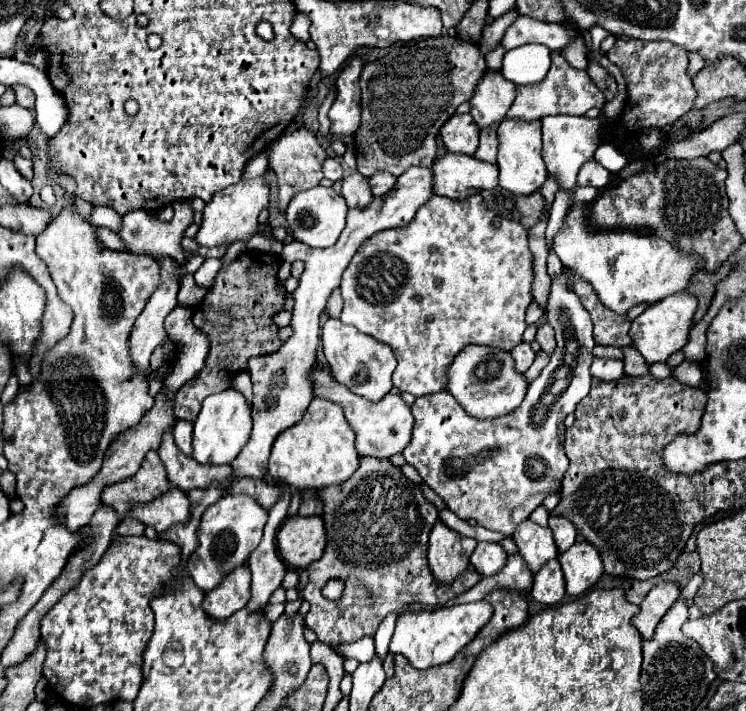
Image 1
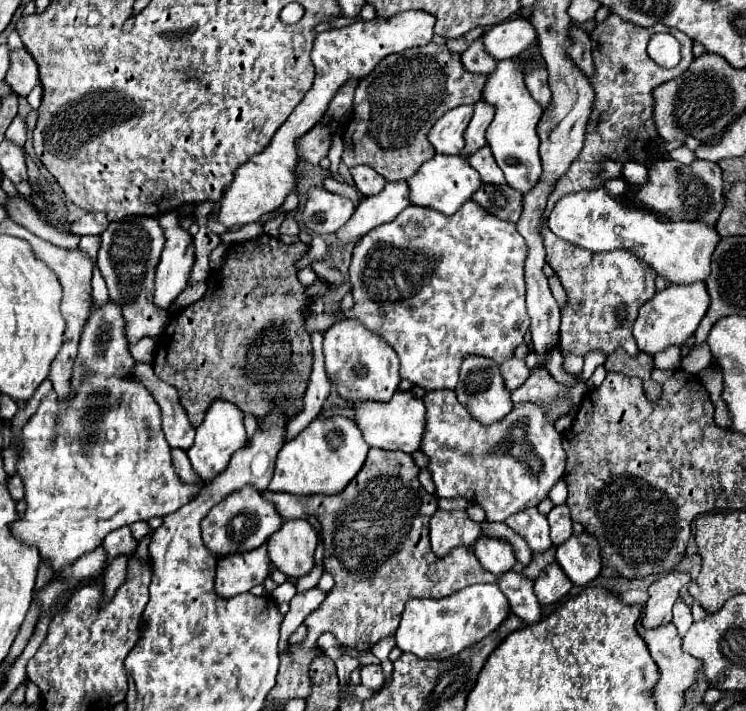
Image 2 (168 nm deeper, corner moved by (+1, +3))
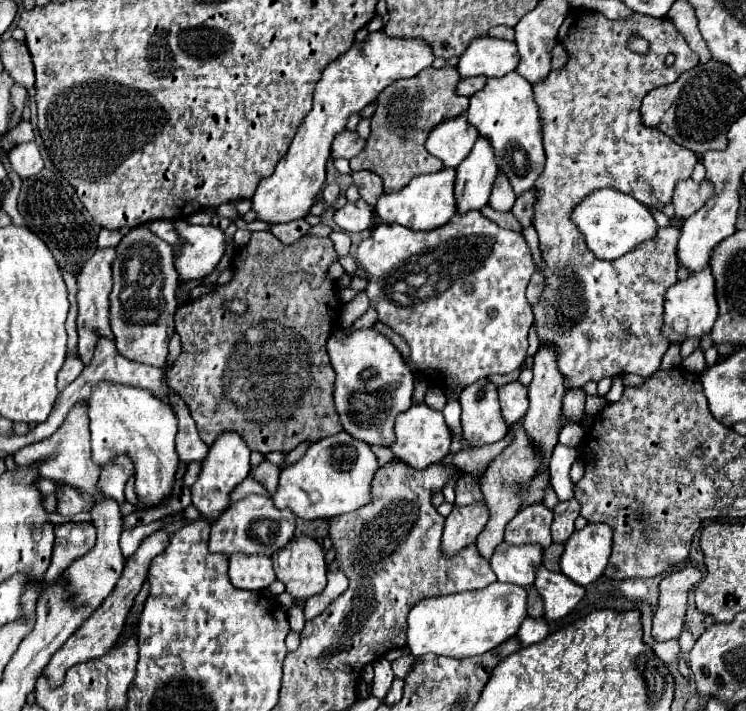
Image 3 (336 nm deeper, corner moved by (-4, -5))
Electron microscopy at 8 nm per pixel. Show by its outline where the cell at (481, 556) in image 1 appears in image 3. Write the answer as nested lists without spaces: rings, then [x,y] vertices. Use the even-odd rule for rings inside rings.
[[[502,542],[496,546],[490,566],[500,582],[528,586],[534,582],[534,572],[542,564],[542,548],[534,544],[512,546]]]

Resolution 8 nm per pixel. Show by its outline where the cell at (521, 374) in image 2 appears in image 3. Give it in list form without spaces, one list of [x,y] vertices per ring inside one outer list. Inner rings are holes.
[[[514,380],[510,384],[504,384],[498,390],[498,394],[500,394],[500,406],[502,406],[504,420],[508,424],[522,420],[528,410],[528,388],[520,380]]]

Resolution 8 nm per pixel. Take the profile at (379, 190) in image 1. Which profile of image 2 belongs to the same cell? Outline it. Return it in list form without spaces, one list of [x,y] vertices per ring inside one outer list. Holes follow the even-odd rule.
[[[355,166],[355,168],[351,168],[351,176],[353,176],[353,182],[355,182],[355,188],[363,196],[379,194],[383,190],[383,186],[385,186],[385,178],[381,174],[377,174],[369,166]]]

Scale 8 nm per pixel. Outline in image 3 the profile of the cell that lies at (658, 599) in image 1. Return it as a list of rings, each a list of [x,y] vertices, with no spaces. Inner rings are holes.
[[[688,566],[668,574],[660,582],[660,598],[652,624],[652,636],[656,640],[672,640],[680,636],[684,626],[688,592],[700,582],[700,578],[702,572],[698,568]]]

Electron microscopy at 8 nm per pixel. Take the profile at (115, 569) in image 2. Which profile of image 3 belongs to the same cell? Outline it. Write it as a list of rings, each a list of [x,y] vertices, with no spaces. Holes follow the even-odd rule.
[[[158,530],[158,532],[150,534],[148,538],[144,538],[140,542],[138,550],[130,558],[126,558],[124,572],[122,572],[118,584],[114,586],[114,590],[110,592],[110,596],[100,604],[100,608],[88,620],[84,620],[84,624],[68,638],[68,642],[50,658],[44,674],[48,674],[48,678],[52,678],[52,682],[60,682],[60,678],[64,678],[64,670],[68,670],[68,666],[74,666],[78,662],[86,662],[88,658],[98,658],[100,654],[106,654],[112,648],[112,642],[116,642],[116,638],[120,636],[124,620],[134,604],[134,598],[140,592],[140,588],[148,576],[150,560],[156,554],[160,554],[166,546],[168,546],[168,534],[164,530]]]

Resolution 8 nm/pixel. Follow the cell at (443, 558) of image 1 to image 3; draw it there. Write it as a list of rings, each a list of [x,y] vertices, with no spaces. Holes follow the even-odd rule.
[[[476,502],[464,508],[456,508],[450,512],[444,524],[442,534],[442,552],[446,556],[452,556],[472,544],[476,536],[484,530],[488,520],[488,510],[484,502]]]

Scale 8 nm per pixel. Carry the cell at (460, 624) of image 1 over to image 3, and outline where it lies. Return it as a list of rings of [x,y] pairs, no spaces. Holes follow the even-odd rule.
[[[494,582],[484,590],[440,596],[418,602],[408,614],[408,648],[414,656],[436,654],[450,658],[480,656],[516,636],[526,618],[526,590],[516,584]]]

